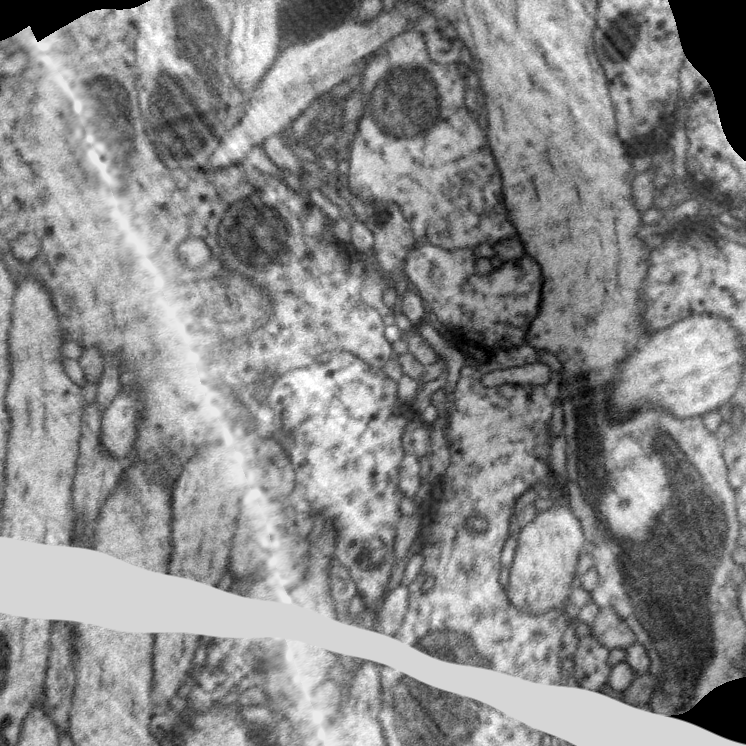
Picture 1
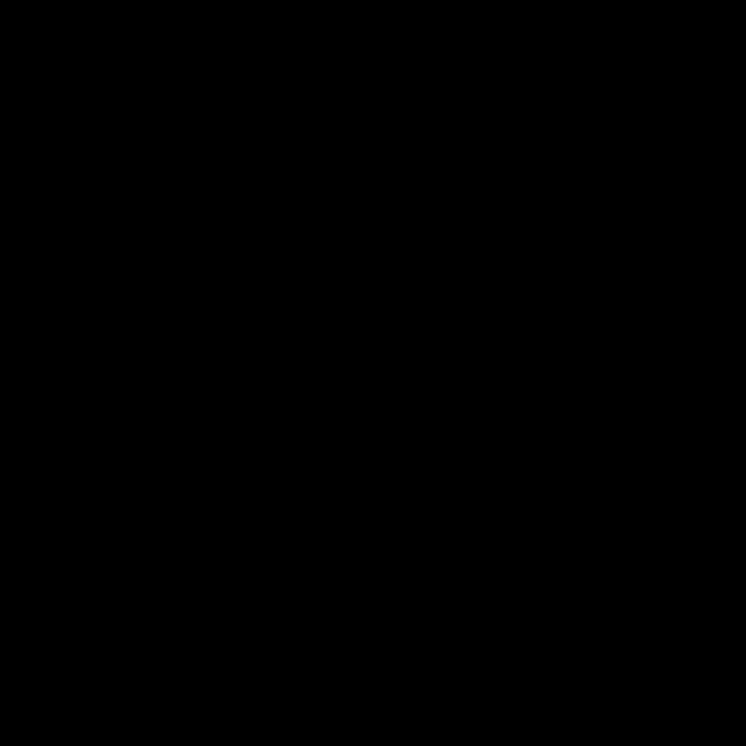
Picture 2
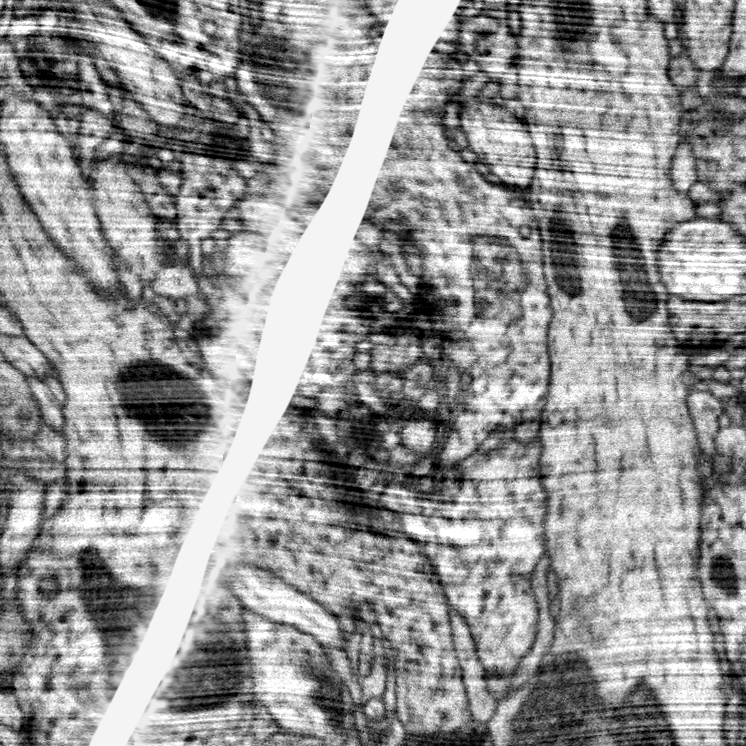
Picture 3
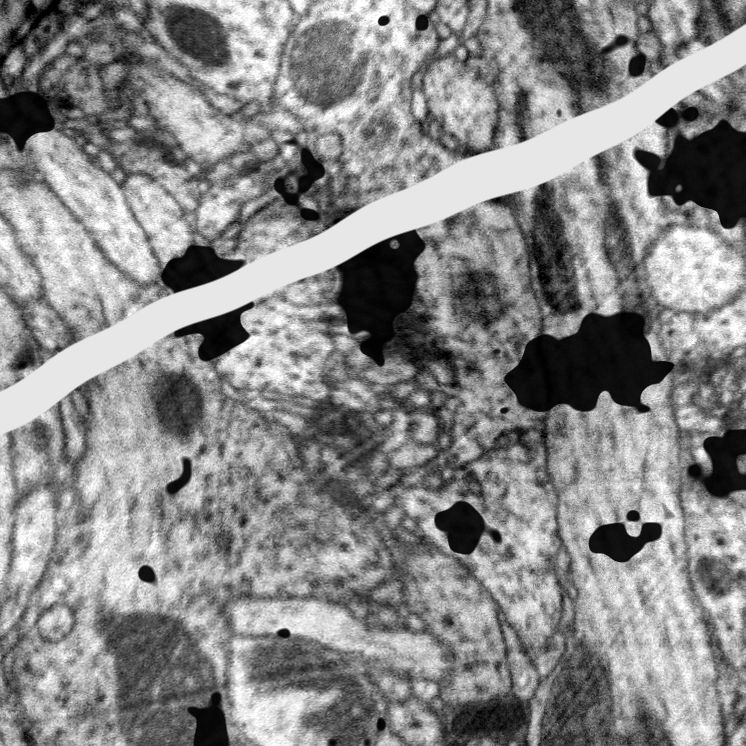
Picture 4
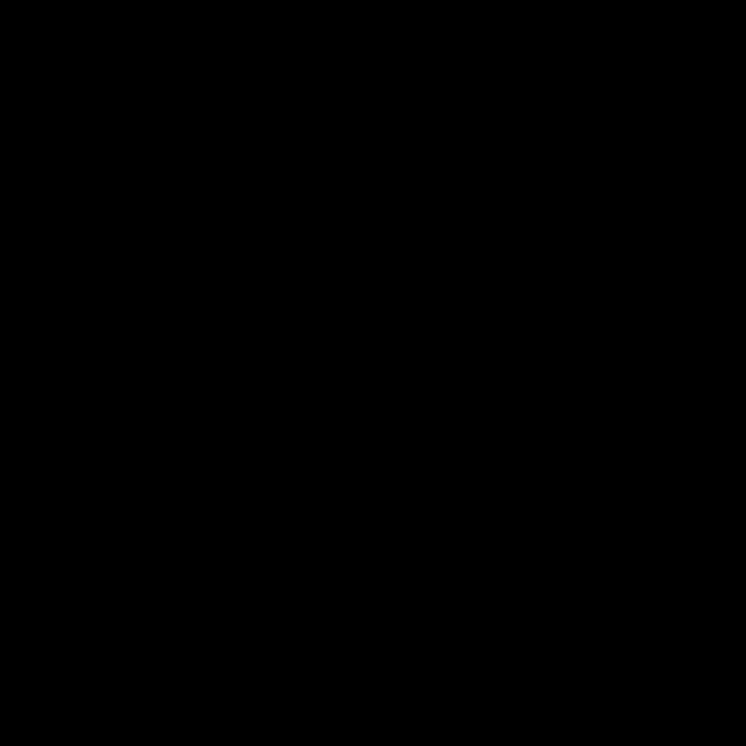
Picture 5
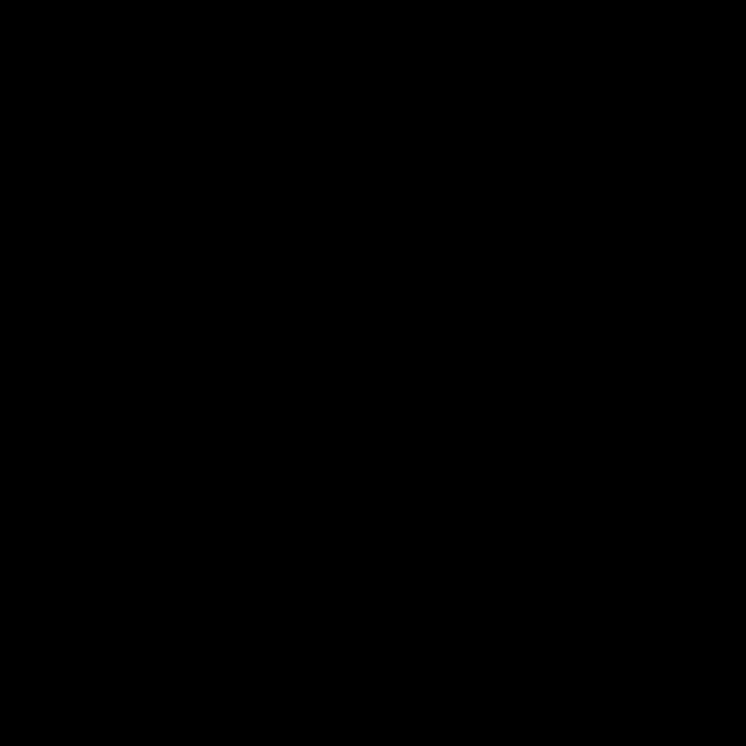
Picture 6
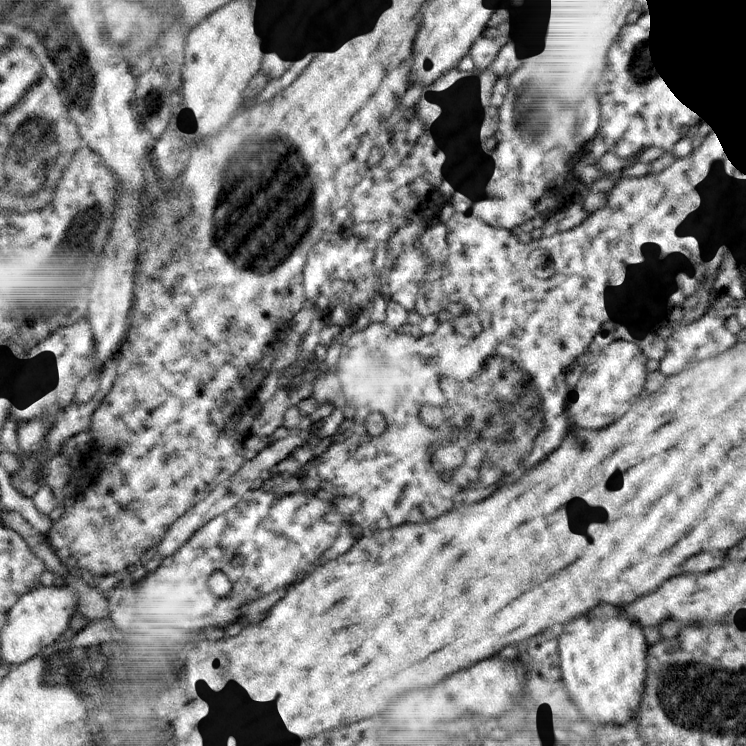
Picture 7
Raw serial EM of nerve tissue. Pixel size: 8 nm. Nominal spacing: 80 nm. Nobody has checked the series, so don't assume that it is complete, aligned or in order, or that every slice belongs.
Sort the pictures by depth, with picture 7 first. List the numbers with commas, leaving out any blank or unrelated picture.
7, 3, 4, 1

